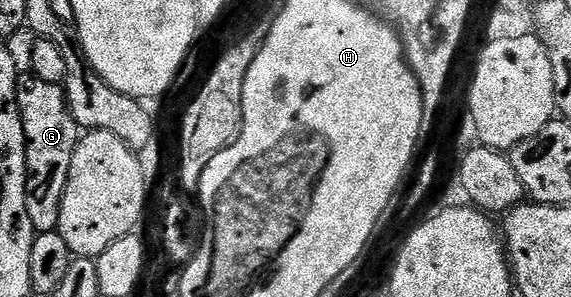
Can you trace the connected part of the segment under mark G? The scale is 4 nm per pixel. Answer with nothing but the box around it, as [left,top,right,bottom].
[18,75,80,233]

